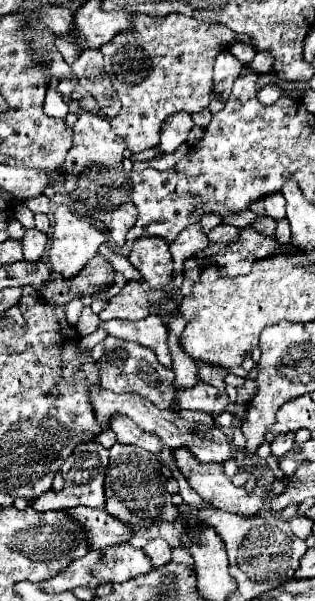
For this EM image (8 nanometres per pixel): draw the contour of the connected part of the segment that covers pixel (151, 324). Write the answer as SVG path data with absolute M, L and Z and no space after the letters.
M149 315L141 321L123 321L123 319L111 319L101 323L101 329L107 329L109 335L135 341L139 345L145 345L155 351L161 365L171 369L173 359L169 357L169 345L167 345L167 333L165 333L165 321L157 315Z

